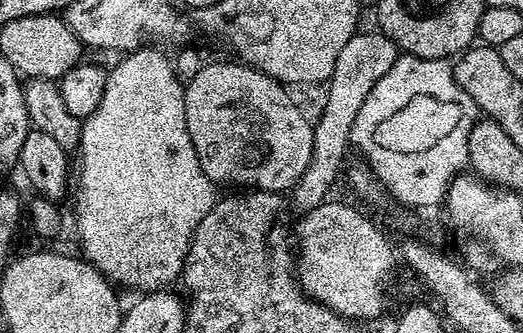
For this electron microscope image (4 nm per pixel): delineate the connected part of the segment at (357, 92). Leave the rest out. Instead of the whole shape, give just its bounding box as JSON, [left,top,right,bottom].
[291,31,398,214]

